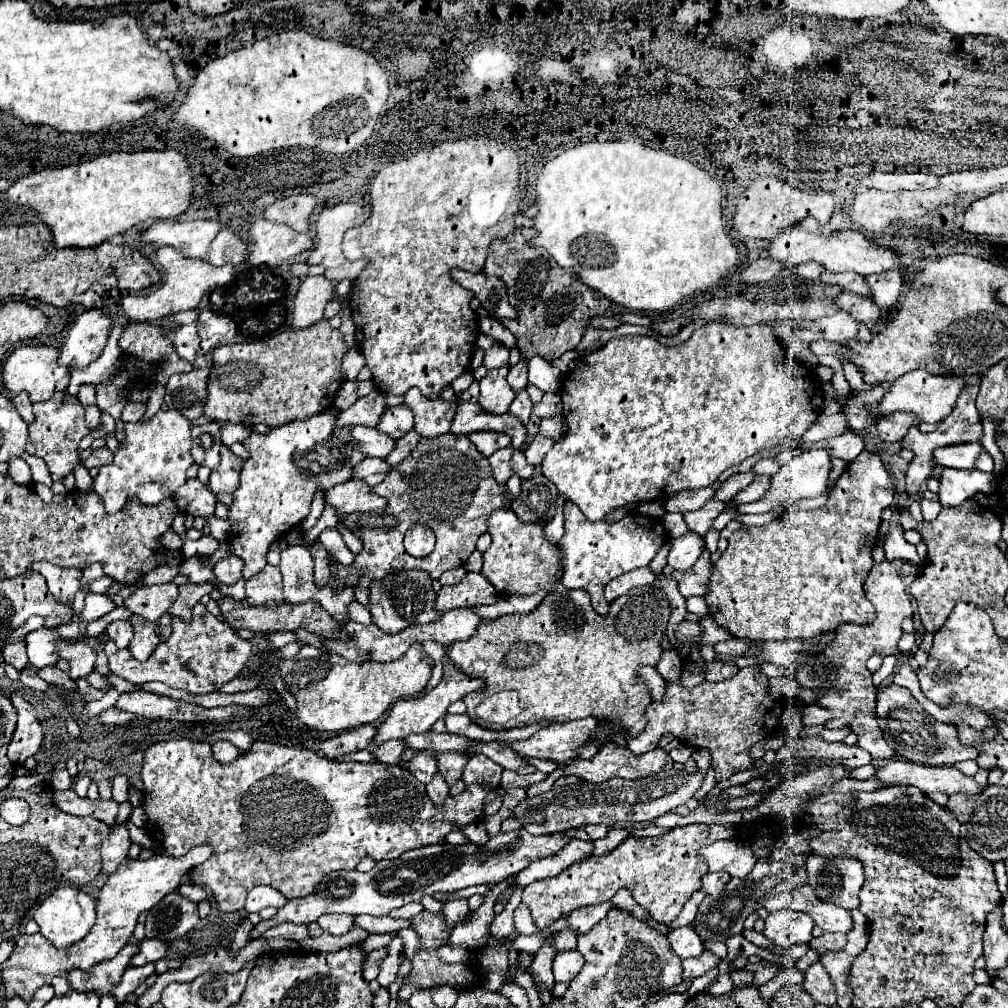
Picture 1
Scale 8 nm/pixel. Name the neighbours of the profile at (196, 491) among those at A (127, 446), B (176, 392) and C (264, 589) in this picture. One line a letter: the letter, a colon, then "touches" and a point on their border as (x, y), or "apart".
A: touches (178, 487)
B: apart
C: apart

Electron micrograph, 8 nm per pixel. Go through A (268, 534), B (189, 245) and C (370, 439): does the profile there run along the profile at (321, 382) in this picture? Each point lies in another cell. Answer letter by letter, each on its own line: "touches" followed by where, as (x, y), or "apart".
A: touches (298, 420)
B: apart
C: apart

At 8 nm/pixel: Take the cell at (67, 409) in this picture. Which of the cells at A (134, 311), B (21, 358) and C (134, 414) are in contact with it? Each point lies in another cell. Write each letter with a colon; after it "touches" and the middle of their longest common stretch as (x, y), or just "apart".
A: apart
B: touches (50, 397)
C: apart

